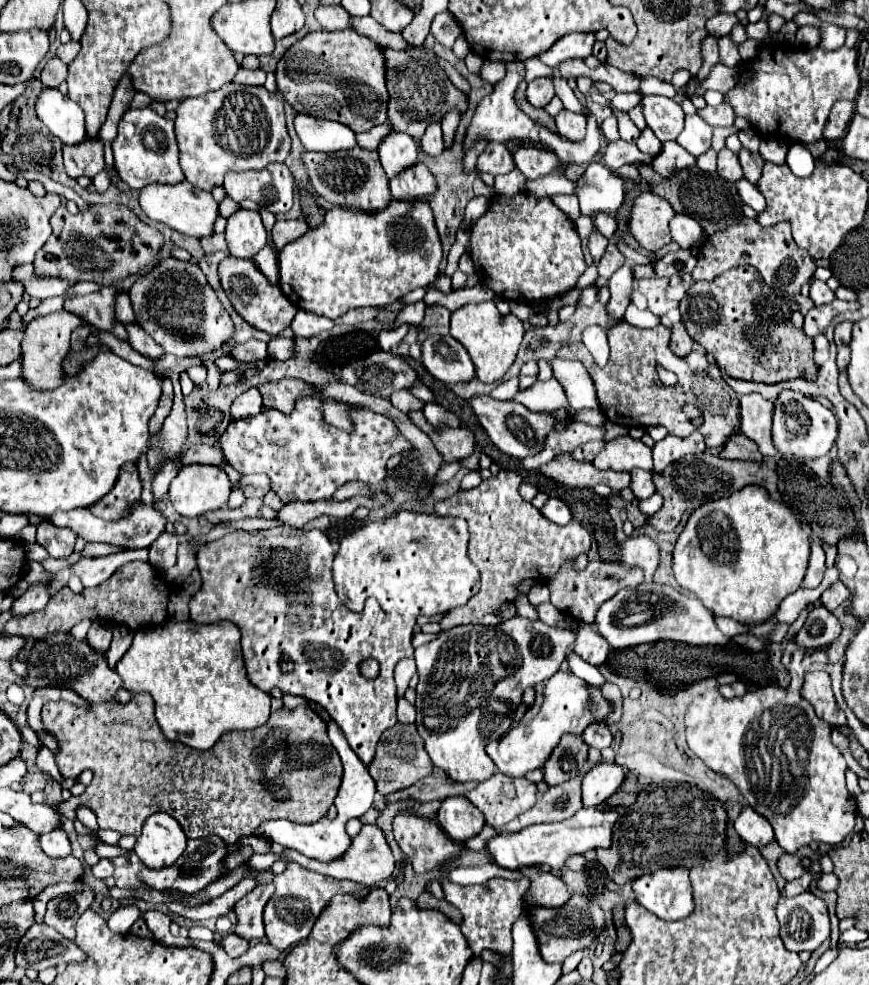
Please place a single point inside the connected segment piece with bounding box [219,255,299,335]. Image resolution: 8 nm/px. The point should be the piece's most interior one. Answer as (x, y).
(262, 305)

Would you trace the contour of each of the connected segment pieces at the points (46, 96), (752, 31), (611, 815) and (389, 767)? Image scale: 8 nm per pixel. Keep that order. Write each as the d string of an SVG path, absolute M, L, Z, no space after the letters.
M41 89L35 103L37 117L63 143L73 145L85 139L85 113L75 101L57 89Z
M765 20L758 21L757 23L748 23L745 27L748 38L763 40L769 33L768 23Z
M583 807L567 821L529 825L527 829L521 829L519 833L501 833L499 837L495 835L487 841L487 851L493 863L509 870L544 864L548 864L552 869L561 869L569 855L585 853L597 847L607 849L611 845L611 831L617 817L619 817L617 811L599 811L595 807Z
M397 723L395 727L387 729L377 745L377 753L369 765L369 773L377 783L379 793L393 793L399 789L405 789L419 779L427 777L433 771L431 759L427 757L427 751L423 749L423 739L417 733L415 725L403 725Z

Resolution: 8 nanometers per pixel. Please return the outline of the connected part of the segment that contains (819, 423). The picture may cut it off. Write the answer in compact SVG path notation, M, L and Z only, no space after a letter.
M801 391L779 393L773 413L773 443L779 453L799 459L815 459L831 451L835 437L837 437L837 419L833 411L823 407L813 397L803 395Z

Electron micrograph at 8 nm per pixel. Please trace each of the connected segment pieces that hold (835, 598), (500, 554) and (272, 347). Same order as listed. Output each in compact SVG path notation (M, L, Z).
M841 581L833 583L833 585L831 585L827 591L823 591L823 595L821 595L821 603L823 603L823 607L827 607L829 611L833 611L835 607L843 605L847 599L849 599L849 589L847 589Z
M571 421L565 431L557 433L551 431L547 435L547 445L543 445L543 453L533 455L520 461L519 469L501 471L497 477L481 481L479 487L471 491L457 491L453 497L437 501L435 513L437 515L451 515L463 517L469 523L469 559L481 571L481 591L471 597L471 601L459 609L451 609L445 619L441 621L443 629L451 629L457 625L481 623L481 617L493 613L495 607L503 601L513 601L517 597L515 585L523 579L537 579L547 581L551 579L559 565L567 559L575 559L581 553L587 553L591 547L591 535L585 527L573 519L566 526L559 526L543 517L531 503L527 503L521 493L521 472L539 469L543 463L551 461L555 455L567 451L571 453L575 447L601 439L603 427L589 427L585 423Z
M273 337L267 345L267 353L273 359L291 359L293 357L293 339L283 339L283 337Z

